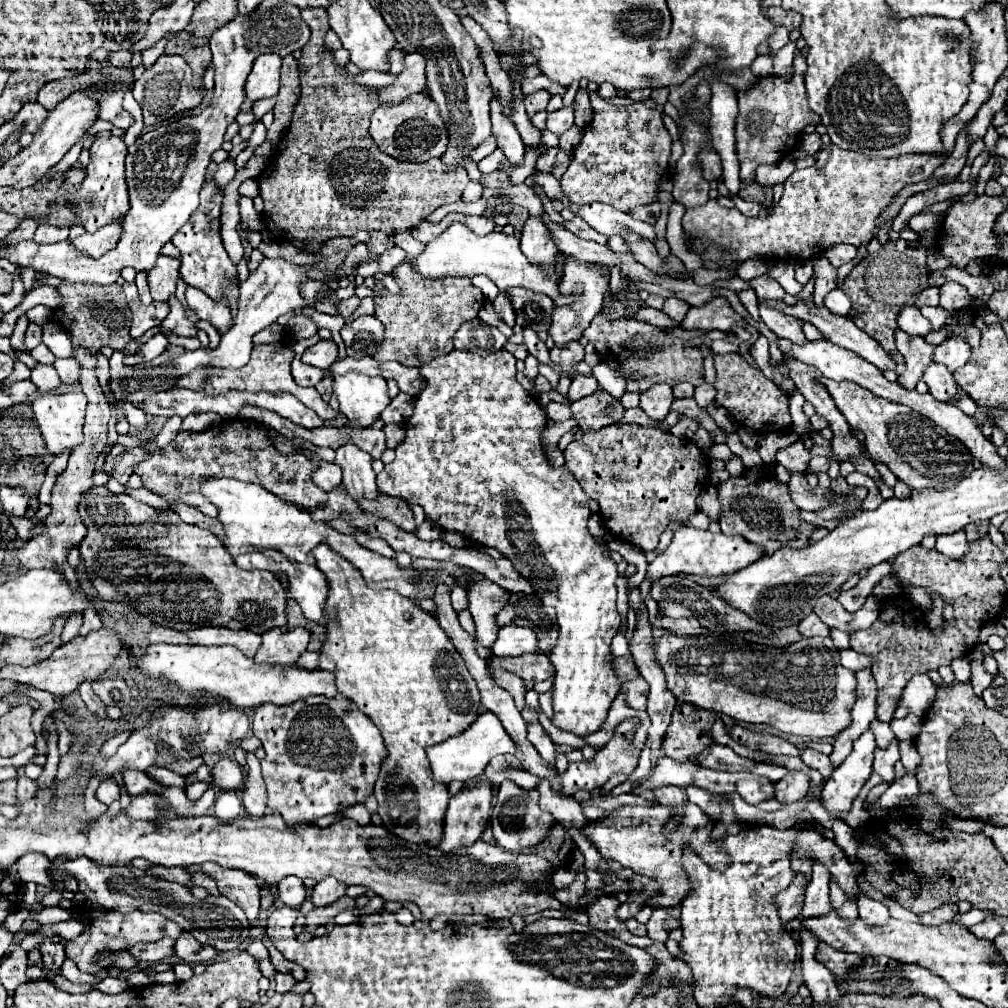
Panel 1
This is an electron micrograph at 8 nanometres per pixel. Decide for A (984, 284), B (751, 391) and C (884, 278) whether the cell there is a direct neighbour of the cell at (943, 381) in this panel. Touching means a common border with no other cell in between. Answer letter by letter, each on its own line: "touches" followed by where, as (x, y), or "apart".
A: apart
B: apart
C: apart

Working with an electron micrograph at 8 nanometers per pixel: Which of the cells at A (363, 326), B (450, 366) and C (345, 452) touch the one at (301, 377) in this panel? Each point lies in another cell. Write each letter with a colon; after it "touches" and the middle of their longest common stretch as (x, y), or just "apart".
A: apart
B: apart
C: apart

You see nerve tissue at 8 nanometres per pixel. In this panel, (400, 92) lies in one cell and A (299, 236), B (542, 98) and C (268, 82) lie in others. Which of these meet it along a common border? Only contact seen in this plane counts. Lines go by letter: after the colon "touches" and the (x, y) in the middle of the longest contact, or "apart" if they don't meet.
A: touches (375, 97)
B: apart
C: apart

